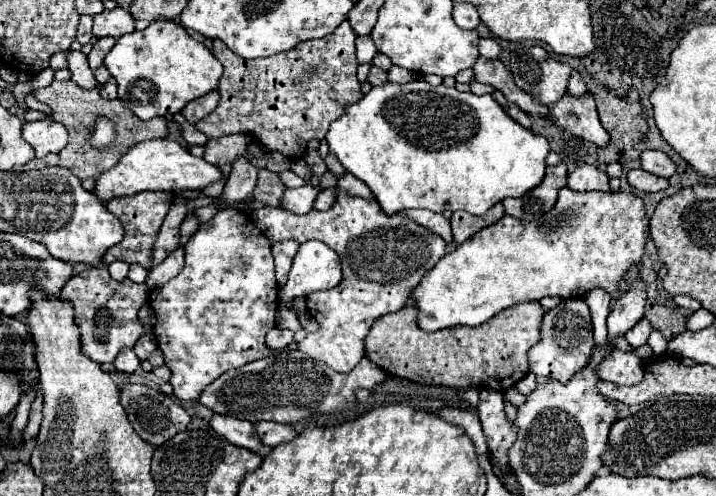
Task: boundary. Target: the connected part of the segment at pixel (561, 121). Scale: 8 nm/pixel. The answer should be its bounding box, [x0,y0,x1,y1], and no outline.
[549,93,611,147]

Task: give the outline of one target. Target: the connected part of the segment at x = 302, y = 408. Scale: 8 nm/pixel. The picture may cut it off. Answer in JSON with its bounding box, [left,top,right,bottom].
[199,349,385,425]

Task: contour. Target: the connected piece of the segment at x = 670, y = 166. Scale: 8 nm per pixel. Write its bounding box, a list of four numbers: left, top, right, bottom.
[641,151,675,179]

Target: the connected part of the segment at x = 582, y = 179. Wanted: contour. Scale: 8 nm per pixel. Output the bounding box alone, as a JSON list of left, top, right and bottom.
[567,165,609,191]

